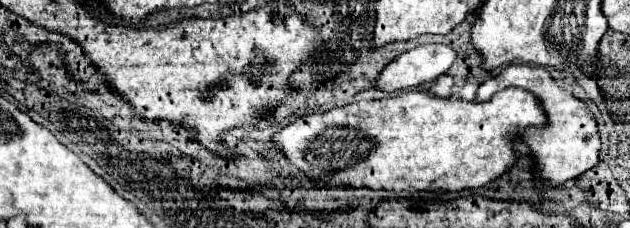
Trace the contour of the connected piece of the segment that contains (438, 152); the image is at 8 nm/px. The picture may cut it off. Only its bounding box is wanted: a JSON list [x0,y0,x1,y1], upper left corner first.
[272,88,546,192]

